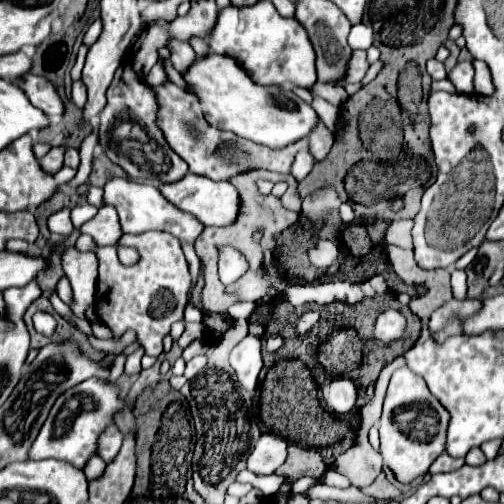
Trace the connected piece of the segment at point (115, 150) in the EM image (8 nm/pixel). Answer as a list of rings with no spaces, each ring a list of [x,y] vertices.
[[[130,55],[118,65],[114,79],[108,87],[108,103],[100,113],[98,143],[104,153],[120,165],[134,179],[148,179],[156,183],[176,183],[188,173],[188,165],[166,143],[162,129],[158,127],[160,103],[154,89],[140,79],[130,63]]]

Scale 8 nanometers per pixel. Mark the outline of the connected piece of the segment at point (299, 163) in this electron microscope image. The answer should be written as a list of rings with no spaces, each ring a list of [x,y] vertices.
[[[300,151],[296,155],[296,159],[294,159],[294,165],[292,165],[292,171],[290,173],[294,175],[296,181],[302,181],[310,173],[312,167],[314,167],[314,159],[310,157],[310,153],[308,151]]]

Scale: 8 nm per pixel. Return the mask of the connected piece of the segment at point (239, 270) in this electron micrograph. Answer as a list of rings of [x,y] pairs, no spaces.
[[[222,247],[220,259],[218,259],[218,269],[220,269],[220,281],[224,285],[230,285],[244,275],[248,265],[246,265],[244,255],[240,255],[240,251],[230,249],[230,247]]]

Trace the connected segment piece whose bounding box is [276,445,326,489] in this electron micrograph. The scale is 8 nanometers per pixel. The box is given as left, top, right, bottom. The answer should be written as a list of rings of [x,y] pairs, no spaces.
[[[290,445],[288,447],[288,457],[284,465],[276,471],[284,479],[282,489],[290,489],[294,481],[300,477],[314,477],[320,479],[326,473],[326,465],[316,449],[304,449],[300,445]]]

